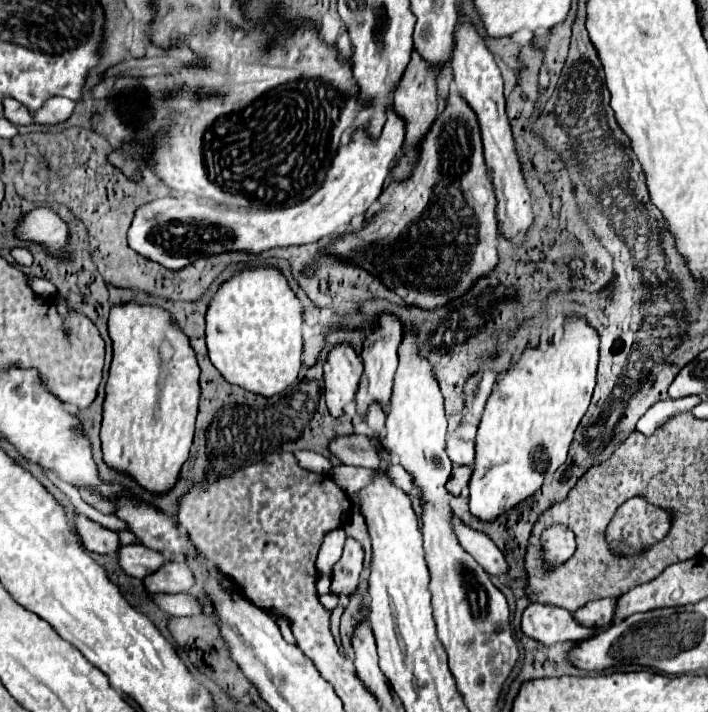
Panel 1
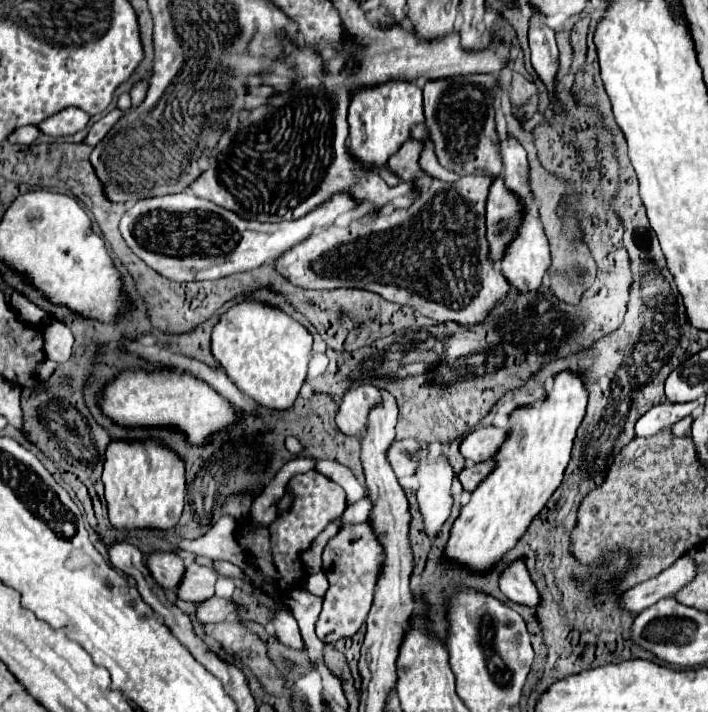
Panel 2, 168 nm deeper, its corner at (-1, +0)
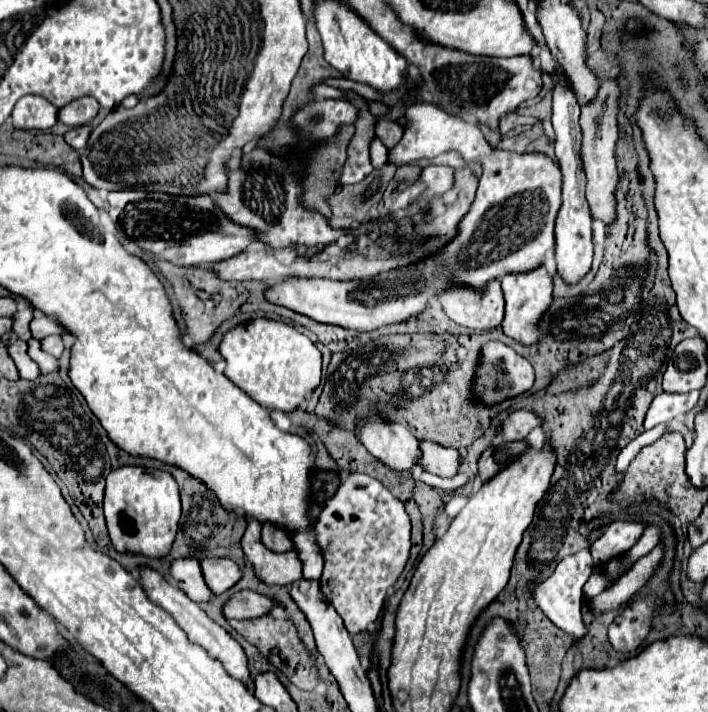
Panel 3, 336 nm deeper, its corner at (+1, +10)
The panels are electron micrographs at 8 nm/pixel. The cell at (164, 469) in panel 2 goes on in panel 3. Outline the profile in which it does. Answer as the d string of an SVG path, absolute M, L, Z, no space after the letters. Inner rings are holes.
M127 465L113 471L107 477L105 519L115 551L139 553L151 559L161 559L169 555L179 529L179 517L181 517L179 489L169 473L157 471L155 477L153 473L147 473L141 467Z

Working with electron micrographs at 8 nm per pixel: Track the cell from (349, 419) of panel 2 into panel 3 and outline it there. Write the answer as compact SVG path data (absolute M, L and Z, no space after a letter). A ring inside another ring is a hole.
M375 415L375 421L365 419L363 423L359 423L357 431L359 431L359 441L367 447L367 451L379 461L383 461L389 469L401 473L401 471L413 471L419 465L419 453L421 453L419 441L403 425L379 421L379 417Z

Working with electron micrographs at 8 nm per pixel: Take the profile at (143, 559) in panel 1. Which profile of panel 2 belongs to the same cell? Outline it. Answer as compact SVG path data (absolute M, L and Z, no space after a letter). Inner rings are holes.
M151 553L145 557L145 567L165 589L175 589L185 571L183 559L179 559L175 553Z

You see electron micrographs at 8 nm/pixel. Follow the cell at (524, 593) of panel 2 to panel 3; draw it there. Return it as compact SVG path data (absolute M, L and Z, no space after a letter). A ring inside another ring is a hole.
M581 549L579 553L573 553L569 557L565 557L555 573L543 581L543 583L533 583L533 585L527 585L529 593L533 595L533 599L537 601L537 605L543 609L543 613L561 629L565 631L567 635L571 635L575 641L583 639L587 635L587 627L583 623L583 617L581 617L581 607L583 607L583 585L585 581L589 579L593 571L593 559L591 559L591 553L589 549Z

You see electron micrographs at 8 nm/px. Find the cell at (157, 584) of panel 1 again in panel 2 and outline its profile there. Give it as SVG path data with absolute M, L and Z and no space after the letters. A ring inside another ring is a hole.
M187 563L183 579L175 589L175 595L183 601L193 601L193 603L205 601L213 597L215 581L217 581L217 575L213 569L197 563Z

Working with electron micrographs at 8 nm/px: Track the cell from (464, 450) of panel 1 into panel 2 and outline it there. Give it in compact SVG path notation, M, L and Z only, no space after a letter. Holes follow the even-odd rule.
M497 427L475 429L461 441L459 451L471 463L491 459L499 449L499 445L505 441L505 433L507 433L505 429L497 429Z

